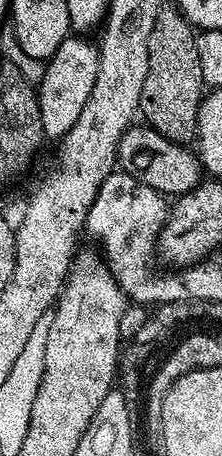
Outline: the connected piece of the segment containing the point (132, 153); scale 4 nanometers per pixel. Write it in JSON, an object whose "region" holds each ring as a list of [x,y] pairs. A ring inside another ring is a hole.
{"region":[[[133,124],[120,138],[116,149],[116,161],[119,169],[134,176],[139,185],[154,188],[165,196],[179,196],[190,192],[202,181],[202,167],[197,151],[188,149],[192,148],[172,142],[147,125]]]}

